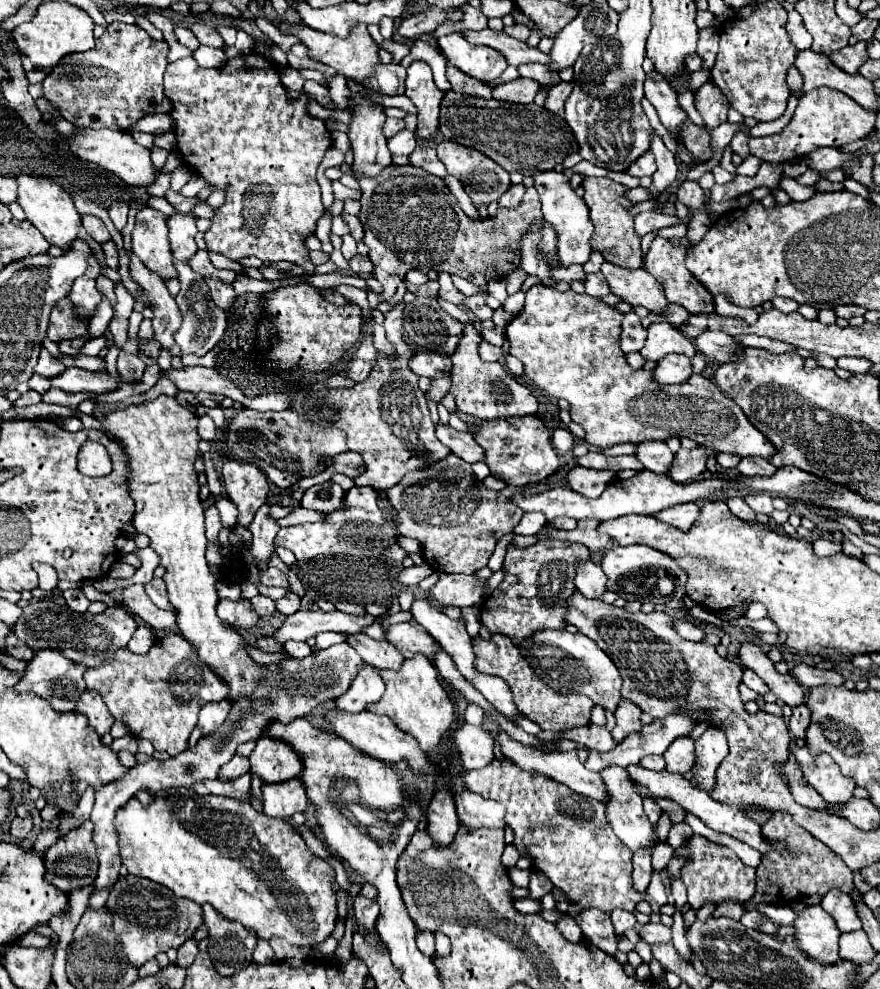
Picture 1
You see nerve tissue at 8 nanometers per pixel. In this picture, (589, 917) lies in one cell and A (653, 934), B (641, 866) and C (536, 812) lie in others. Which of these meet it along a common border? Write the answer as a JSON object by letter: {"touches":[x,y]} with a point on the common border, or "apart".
{"A":"apart","B":"apart","C":{"touches":[598,909]}}

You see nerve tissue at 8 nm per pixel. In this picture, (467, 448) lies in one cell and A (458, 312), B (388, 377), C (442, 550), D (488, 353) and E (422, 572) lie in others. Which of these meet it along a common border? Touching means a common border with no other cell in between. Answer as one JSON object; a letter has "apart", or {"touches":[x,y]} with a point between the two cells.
{"A":"apart","B":{"touches":[441,441]},"C":{"touches":[461,458]},"D":"apart","E":"apart"}

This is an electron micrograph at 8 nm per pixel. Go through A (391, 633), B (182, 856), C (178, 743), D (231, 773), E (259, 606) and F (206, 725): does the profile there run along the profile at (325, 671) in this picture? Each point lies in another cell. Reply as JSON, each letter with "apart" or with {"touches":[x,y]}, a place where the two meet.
{"A":"apart","B":{"touches":[116,828]},"C":{"touches":[180,752]},"D":{"touches":[224,764]},"E":"apart","F":{"touches":[222,722]}}

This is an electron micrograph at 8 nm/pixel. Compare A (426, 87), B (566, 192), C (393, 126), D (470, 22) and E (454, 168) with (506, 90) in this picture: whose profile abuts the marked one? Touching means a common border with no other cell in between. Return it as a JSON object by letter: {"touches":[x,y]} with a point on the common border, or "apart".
{"A":"apart","B":"apart","C":"apart","D":"apart","E":"apart"}

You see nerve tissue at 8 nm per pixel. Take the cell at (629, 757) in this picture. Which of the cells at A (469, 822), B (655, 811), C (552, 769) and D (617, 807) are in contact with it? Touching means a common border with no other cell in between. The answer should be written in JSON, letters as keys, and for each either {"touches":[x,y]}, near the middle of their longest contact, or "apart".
{"A":"apart","B":"apart","C":{"touches":[590,769]},"D":{"touches":[615,765]}}

